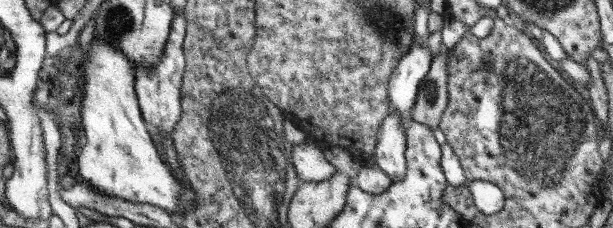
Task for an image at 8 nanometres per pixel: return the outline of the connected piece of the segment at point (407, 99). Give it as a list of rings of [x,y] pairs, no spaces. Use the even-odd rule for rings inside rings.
[[[413,39],[410,50],[408,50],[407,54],[404,54],[404,57],[396,63],[394,70],[388,77],[387,93],[389,104],[390,107],[394,107],[399,112],[399,115],[401,116],[401,125],[404,128],[412,122],[411,108],[417,93],[417,86],[427,73],[432,58],[433,57],[430,56],[430,50],[428,50],[427,46],[420,46],[420,44]]]

